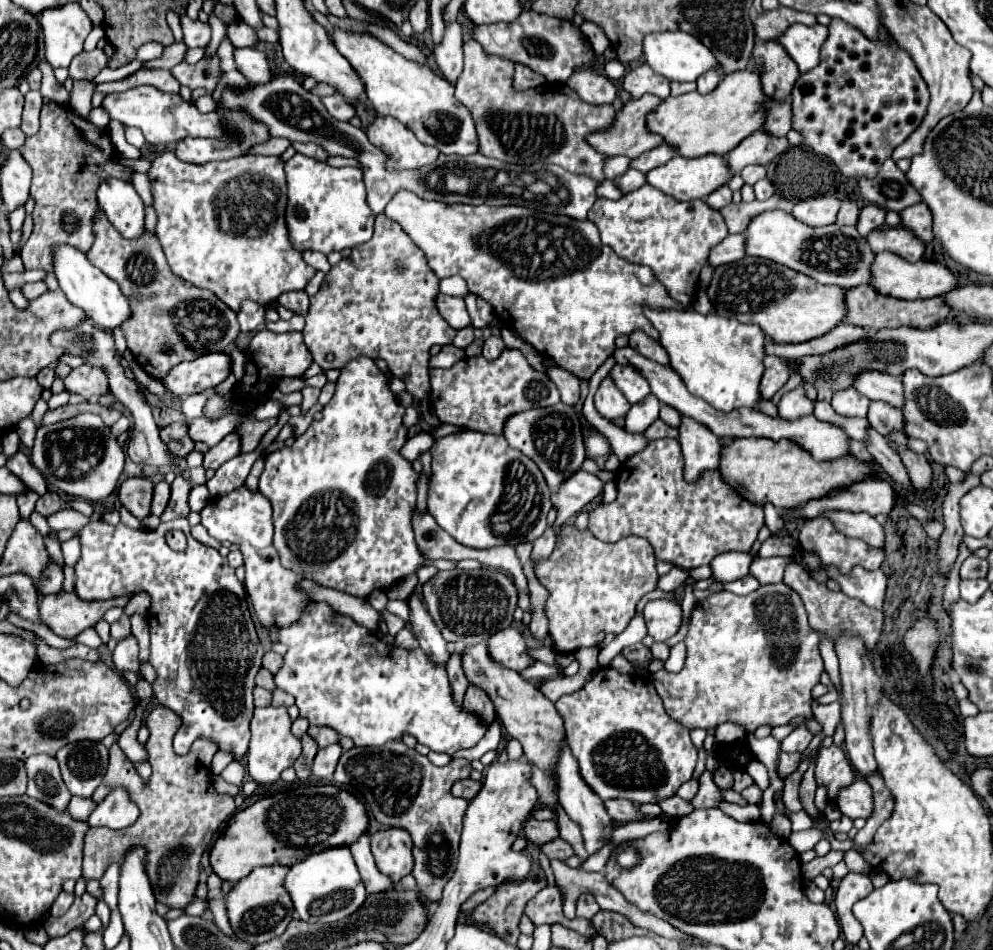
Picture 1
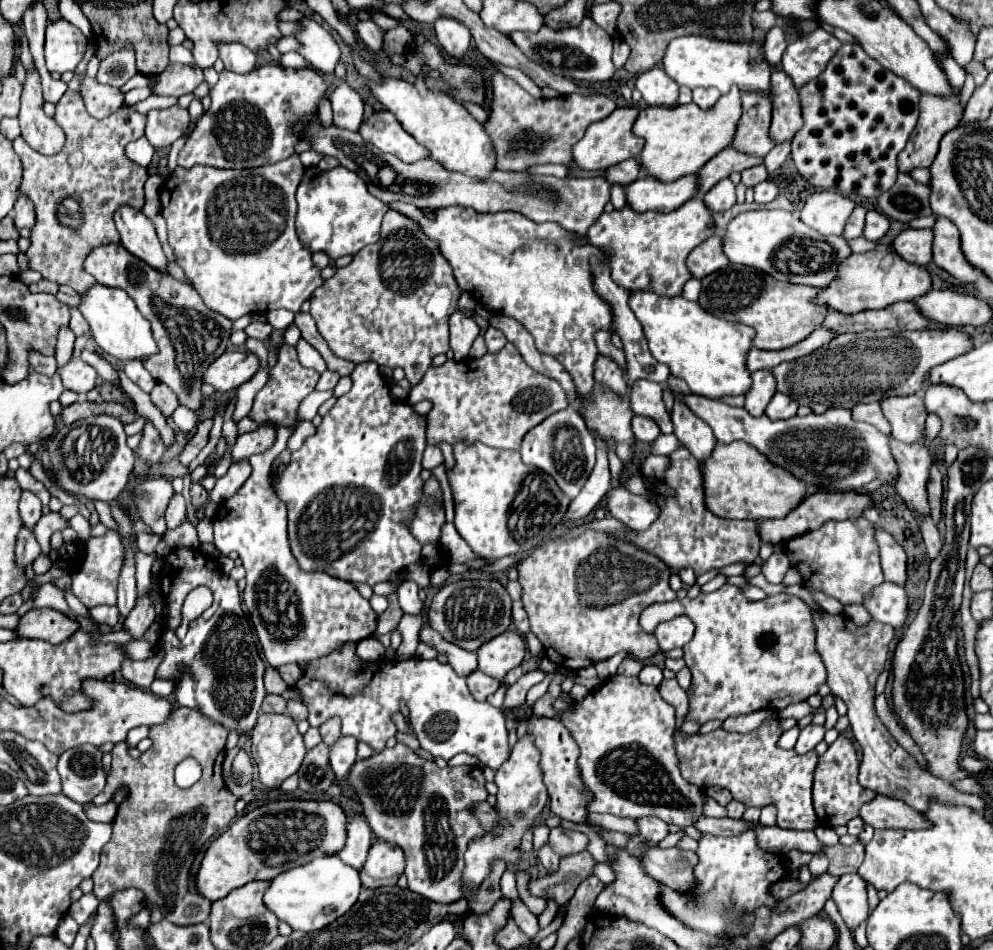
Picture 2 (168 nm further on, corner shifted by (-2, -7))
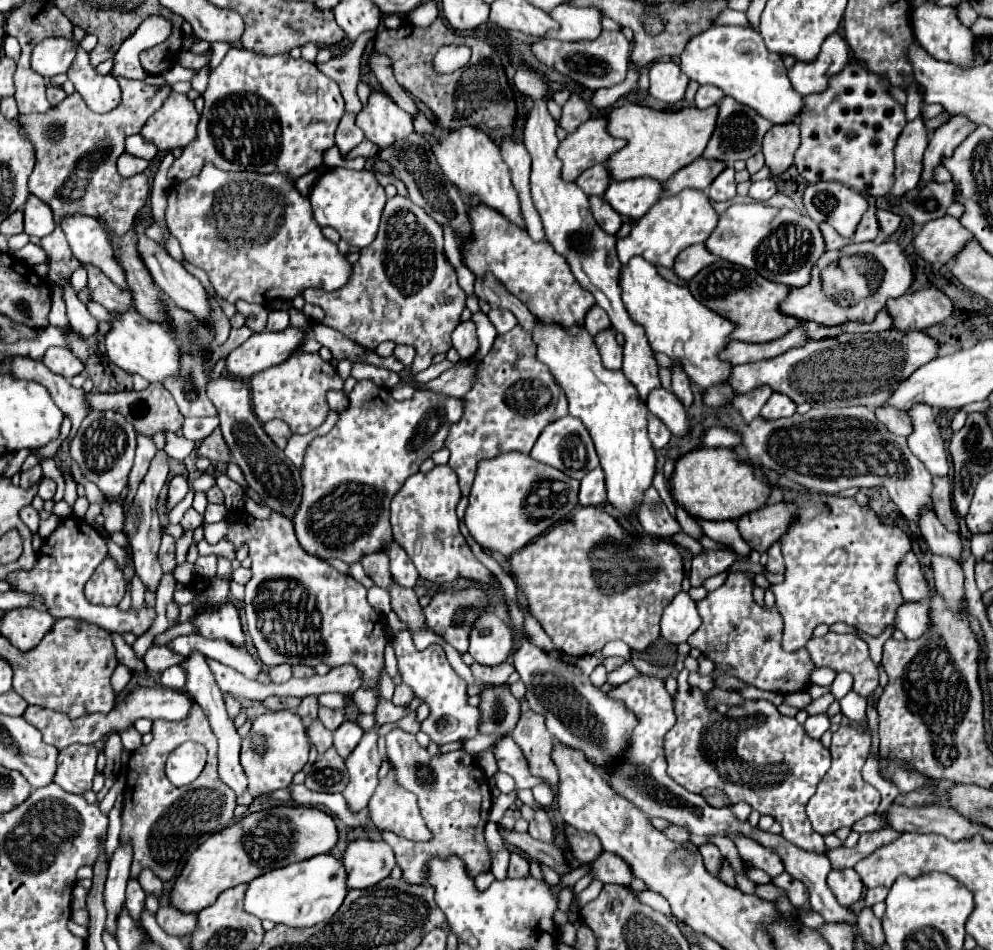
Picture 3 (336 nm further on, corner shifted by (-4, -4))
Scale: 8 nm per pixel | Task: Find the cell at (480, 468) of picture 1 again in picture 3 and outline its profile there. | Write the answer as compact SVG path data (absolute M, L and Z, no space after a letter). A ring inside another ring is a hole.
M504 452L478 464L464 524L482 548L512 556L538 534L578 508L578 486L578 480L536 462L528 454Z

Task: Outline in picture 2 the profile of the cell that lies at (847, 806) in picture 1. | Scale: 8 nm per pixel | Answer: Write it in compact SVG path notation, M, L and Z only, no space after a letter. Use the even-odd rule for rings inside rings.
M884 795L862 805L860 817L874 829L926 829L932 825L920 811L904 805L904 801Z

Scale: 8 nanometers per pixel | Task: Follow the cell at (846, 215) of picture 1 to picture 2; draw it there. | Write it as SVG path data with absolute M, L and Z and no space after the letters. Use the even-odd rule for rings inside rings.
M858 205L858 207L854 209L854 213L850 215L848 223L846 223L846 229L844 229L844 237L846 237L846 239L862 237L862 233L864 233L864 215L866 215L866 209Z

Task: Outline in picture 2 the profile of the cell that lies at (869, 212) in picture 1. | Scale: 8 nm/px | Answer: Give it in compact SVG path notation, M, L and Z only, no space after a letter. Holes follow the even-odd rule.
M868 211L866 213L866 229L864 229L864 237L868 241L878 241L888 233L890 221L888 217L884 217L884 213L880 211Z

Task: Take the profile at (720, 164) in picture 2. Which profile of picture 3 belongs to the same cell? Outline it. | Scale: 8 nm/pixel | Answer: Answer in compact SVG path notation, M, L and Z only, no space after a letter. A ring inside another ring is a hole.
M698 158L696 162L692 162L690 166L684 166L682 170L678 170L678 174L674 174L674 178L670 178L668 182L664 182L664 190L666 194L678 194L686 188L694 188L694 190L706 190L712 180L726 168L728 164L722 160L706 160L706 158Z

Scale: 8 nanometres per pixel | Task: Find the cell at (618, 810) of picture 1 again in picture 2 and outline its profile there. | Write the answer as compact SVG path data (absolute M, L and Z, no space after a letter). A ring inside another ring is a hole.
M658 817L638 819L638 835L642 835L642 837L648 839L648 841L652 841L654 845L660 843L668 833L670 833L668 825L666 825L664 821L660 821Z

